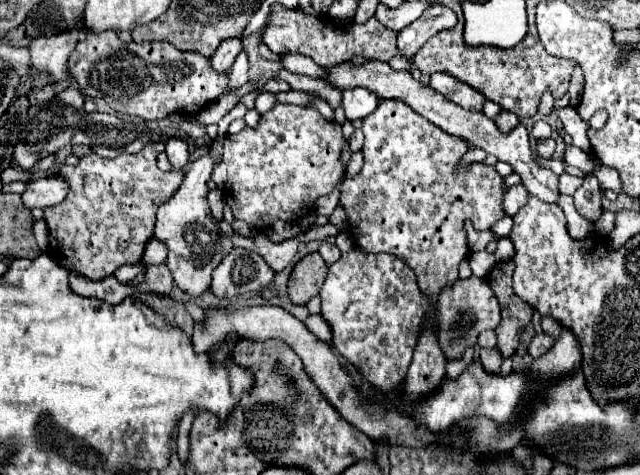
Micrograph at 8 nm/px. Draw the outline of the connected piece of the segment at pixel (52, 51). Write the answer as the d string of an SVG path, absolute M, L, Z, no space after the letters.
M74 28L74 32L60 32L48 38L46 36L34 38L30 44L34 70L48 70L54 82L68 78L66 60L74 50L76 40L78 40L78 28Z

